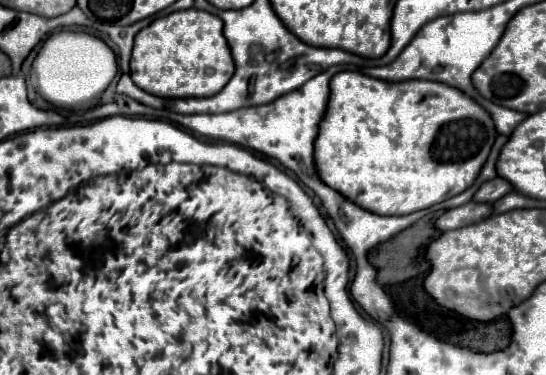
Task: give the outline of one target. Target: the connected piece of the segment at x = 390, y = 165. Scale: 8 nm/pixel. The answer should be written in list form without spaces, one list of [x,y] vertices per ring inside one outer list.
[[[342,71],[330,81],[330,101],[314,143],[314,155],[322,181],[346,199],[378,215],[408,215],[466,191],[484,167],[496,135],[490,113],[456,87],[424,79],[392,83]]]

